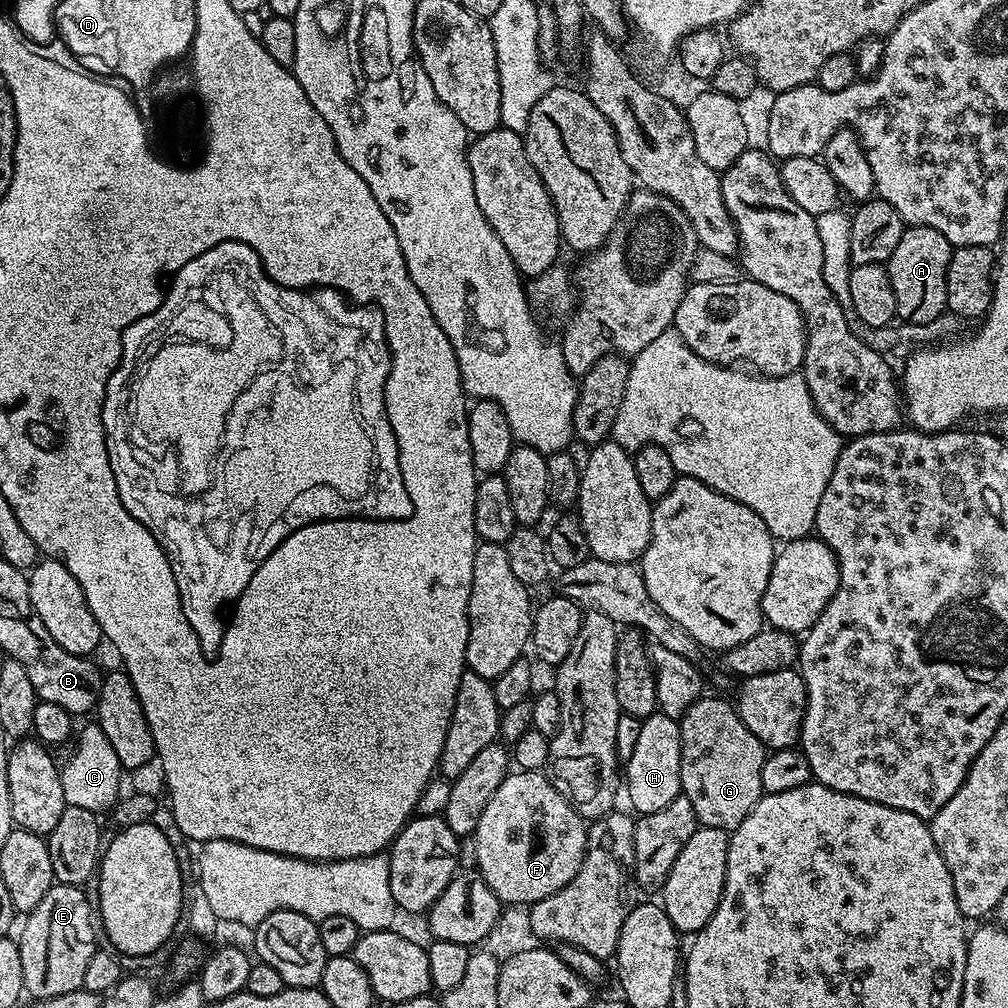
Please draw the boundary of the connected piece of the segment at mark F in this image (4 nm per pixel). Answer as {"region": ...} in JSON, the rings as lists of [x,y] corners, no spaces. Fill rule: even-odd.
{"region":[[[509,771],[478,818],[475,871],[494,890],[501,905],[537,904],[578,874],[588,849],[589,831],[586,821],[543,771]]]}

